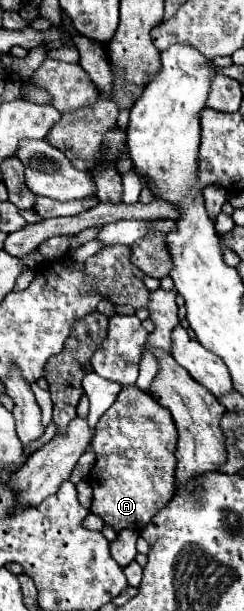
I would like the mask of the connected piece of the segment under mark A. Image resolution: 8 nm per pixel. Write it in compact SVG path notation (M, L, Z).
M136 385L124 387L118 399L114 401L114 405L100 417L92 439L96 463L88 473L88 483L94 487L94 499L90 511L102 517L104 523L112 527L116 533L126 528L140 533L142 528L154 519L154 515L172 501L176 493L176 483L174 483L176 439L178 431L174 427L170 411L164 409L152 395L140 391Z

